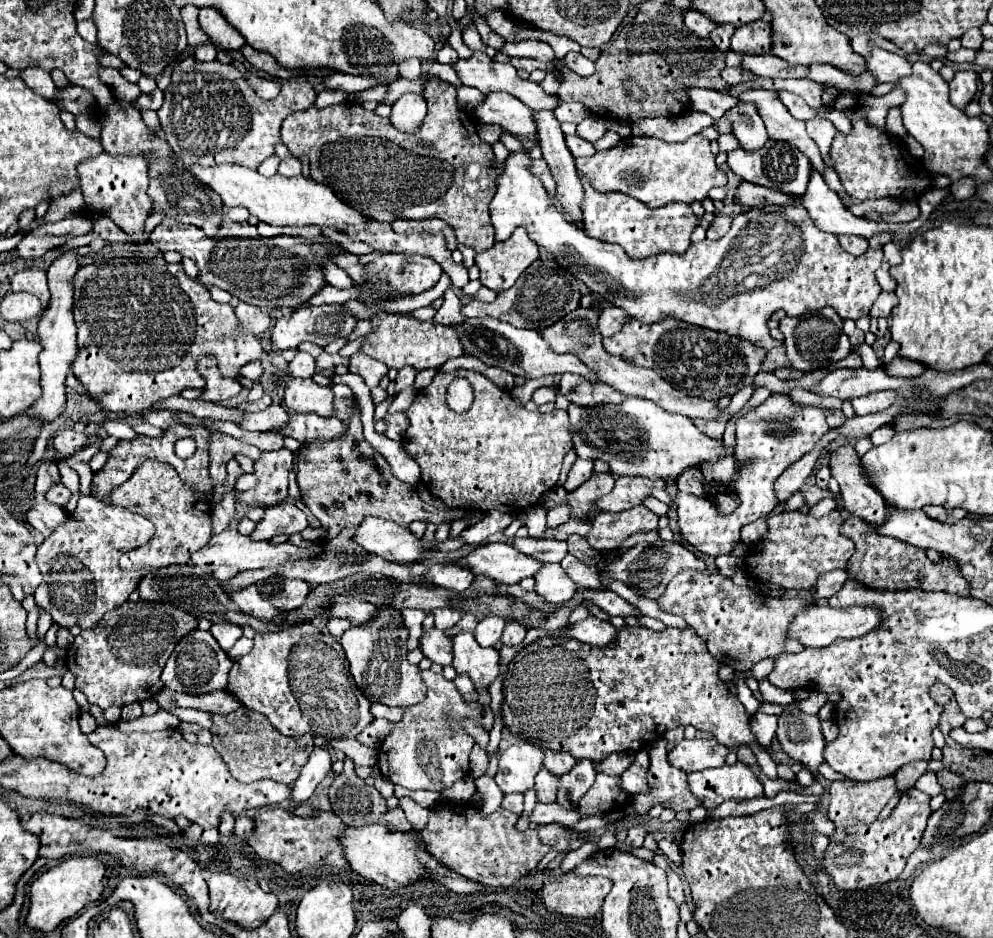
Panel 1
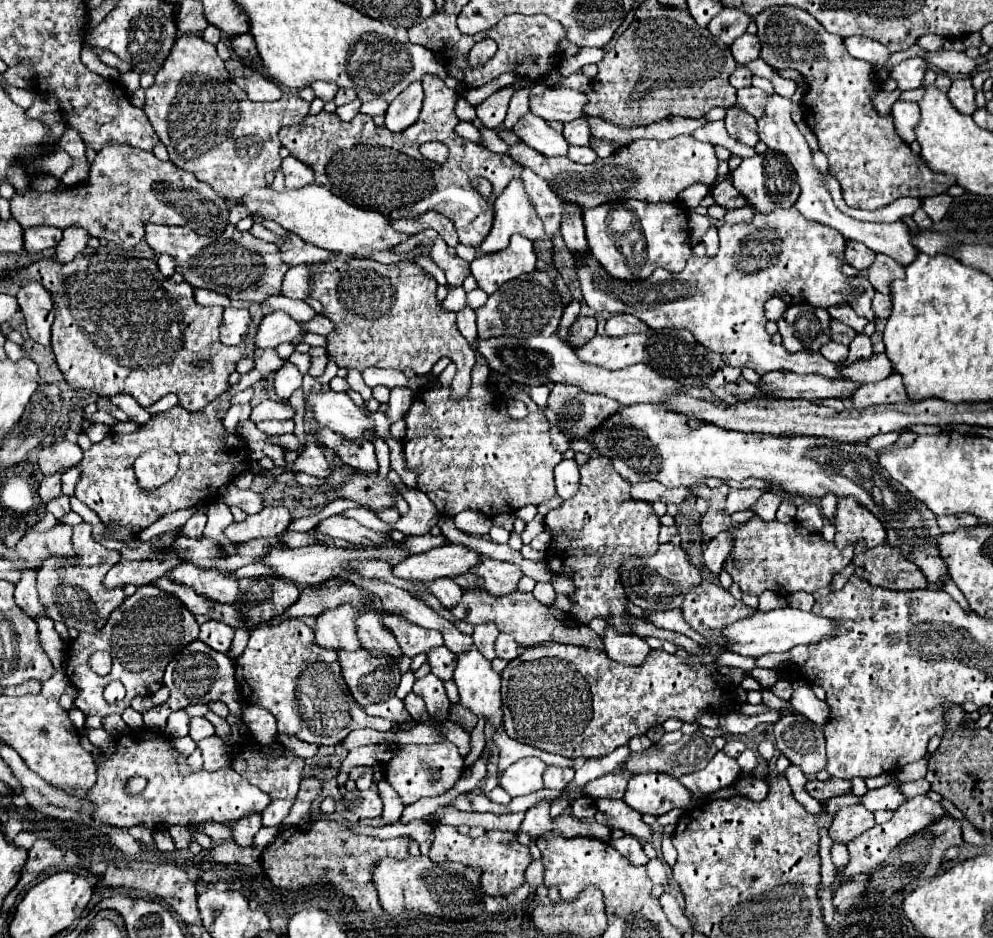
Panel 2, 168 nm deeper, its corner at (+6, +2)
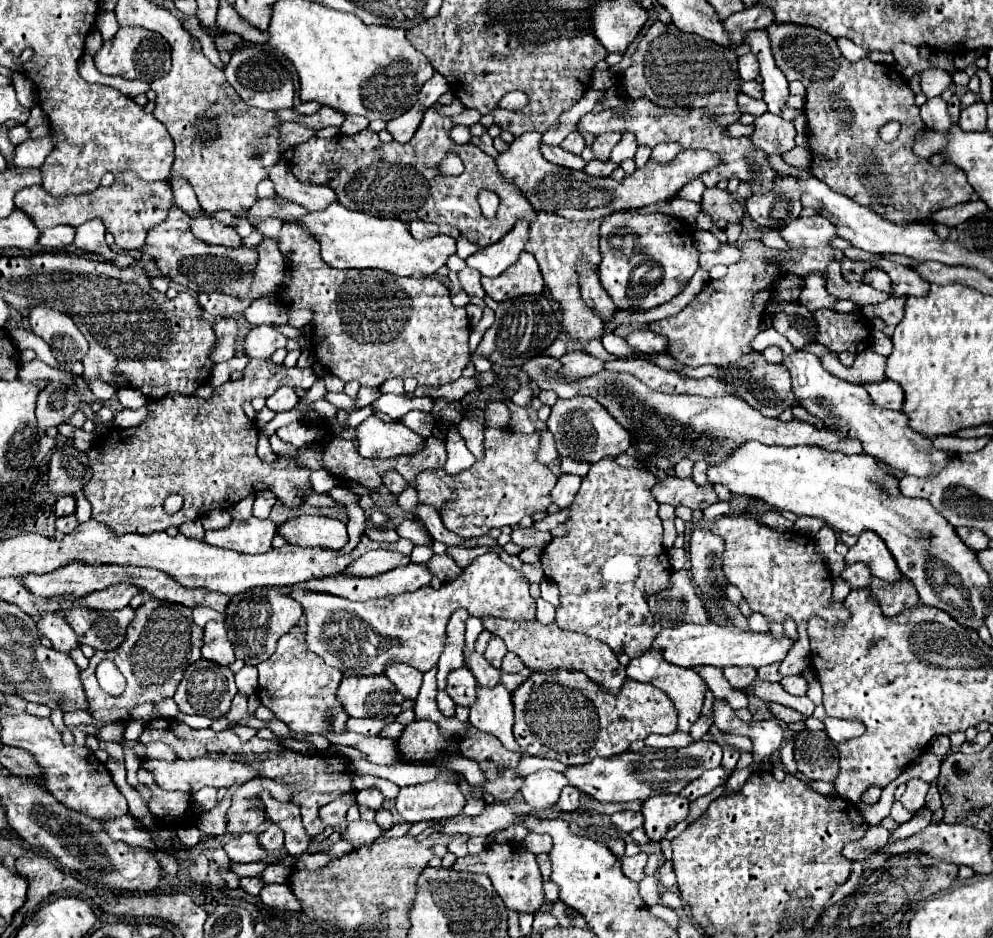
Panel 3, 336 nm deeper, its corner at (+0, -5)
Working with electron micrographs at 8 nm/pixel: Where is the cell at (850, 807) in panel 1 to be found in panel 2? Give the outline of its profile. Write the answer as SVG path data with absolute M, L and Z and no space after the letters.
M862 805L842 807L836 811L834 823L830 827L830 837L836 843L848 845L852 839L856 839L864 831L872 829L874 825L876 825L874 815L866 807L862 807Z

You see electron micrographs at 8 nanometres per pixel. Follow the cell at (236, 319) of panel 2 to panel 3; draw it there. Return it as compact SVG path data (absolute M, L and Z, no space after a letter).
M220 318L214 322L216 332L216 348L212 352L214 362L224 362L236 354L234 344L238 336L238 324L234 318Z

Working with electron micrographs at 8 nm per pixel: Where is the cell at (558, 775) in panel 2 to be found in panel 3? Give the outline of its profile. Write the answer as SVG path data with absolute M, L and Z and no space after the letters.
M564 786L564 792L560 794L560 800L558 800L558 808L562 812L574 812L580 804L580 790L576 786Z

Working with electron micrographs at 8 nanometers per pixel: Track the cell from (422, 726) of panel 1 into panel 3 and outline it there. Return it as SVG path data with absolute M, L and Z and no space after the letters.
M440 766L440 774L432 782L404 786L396 796L396 810L406 822L440 820L462 812L466 798L456 786L456 772Z

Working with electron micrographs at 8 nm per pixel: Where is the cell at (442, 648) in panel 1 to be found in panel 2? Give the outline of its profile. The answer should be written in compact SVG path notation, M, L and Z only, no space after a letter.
M444 645L438 649L432 649L428 653L428 665L432 669L432 673L442 679L442 681L450 681L452 673L454 673L454 665L456 665L456 655L450 653L450 649L446 649Z

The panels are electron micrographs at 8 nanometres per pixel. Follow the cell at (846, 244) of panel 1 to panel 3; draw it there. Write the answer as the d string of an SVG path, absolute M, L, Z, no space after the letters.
M872 268L868 272L864 272L864 282L870 284L872 288L876 290L882 290L882 292L890 292L890 278L884 270L880 268Z

